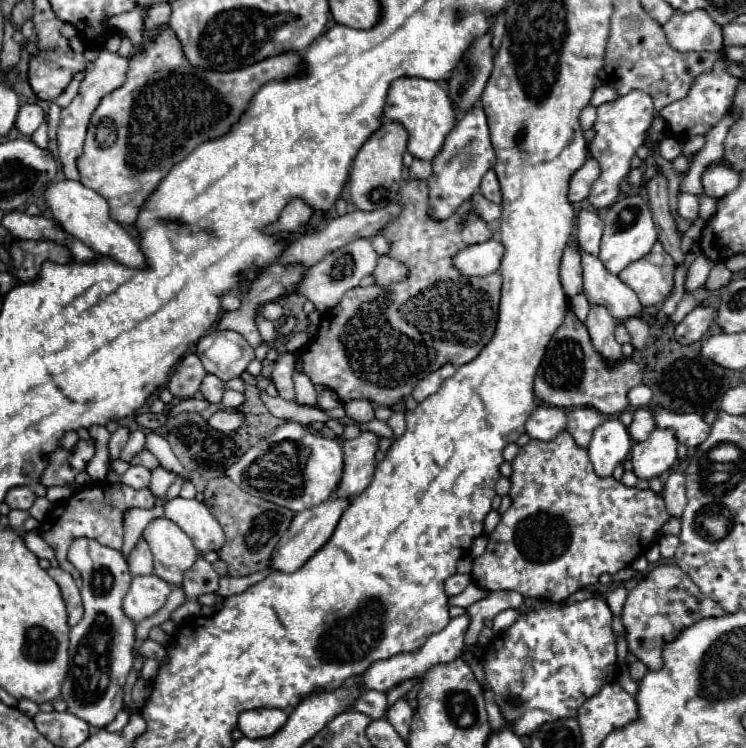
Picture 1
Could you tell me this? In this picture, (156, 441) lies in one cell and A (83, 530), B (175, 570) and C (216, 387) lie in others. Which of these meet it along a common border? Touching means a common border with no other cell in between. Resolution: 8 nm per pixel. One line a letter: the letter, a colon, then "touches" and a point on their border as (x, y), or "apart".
A: apart
B: apart
C: apart

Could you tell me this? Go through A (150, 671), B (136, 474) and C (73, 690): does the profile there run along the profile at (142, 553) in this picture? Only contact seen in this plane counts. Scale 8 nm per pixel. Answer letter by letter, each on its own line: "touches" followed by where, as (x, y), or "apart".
A: apart
B: apart
C: touches (128, 568)

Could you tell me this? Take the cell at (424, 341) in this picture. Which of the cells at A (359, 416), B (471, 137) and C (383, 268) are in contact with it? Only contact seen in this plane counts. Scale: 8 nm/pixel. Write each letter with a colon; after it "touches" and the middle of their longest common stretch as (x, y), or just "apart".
A: touches (361, 398)
B: touches (428, 206)
C: touches (401, 279)

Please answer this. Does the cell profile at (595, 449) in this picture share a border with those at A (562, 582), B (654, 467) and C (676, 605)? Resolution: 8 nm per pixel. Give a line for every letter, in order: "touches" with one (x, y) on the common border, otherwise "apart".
A: touches (593, 466)
B: touches (631, 449)
C: apart

